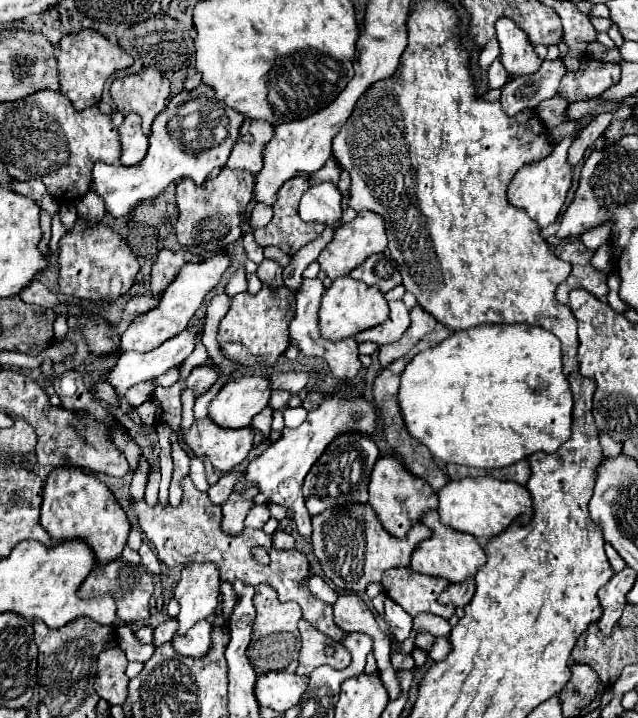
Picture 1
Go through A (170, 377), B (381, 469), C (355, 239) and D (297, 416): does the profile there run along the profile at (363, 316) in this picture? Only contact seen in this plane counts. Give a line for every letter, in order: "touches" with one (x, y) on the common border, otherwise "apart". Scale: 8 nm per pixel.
A: apart
B: apart
C: touches (340, 276)
D: apart

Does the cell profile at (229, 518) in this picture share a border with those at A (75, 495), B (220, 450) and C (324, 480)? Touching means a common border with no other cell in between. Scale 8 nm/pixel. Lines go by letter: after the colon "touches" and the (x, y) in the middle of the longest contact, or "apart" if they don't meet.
A: apart
B: apart
C: apart

